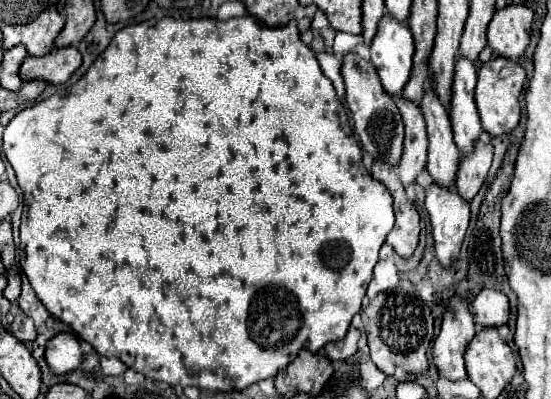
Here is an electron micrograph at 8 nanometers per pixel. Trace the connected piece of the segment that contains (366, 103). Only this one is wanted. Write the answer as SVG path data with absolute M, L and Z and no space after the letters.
M345 53L341 63L341 77L345 83L347 107L353 113L355 133L359 135L361 145L373 155L373 159L399 165L399 159L403 153L403 121L397 111L397 105L381 87L381 81L377 77L373 63L361 59L357 53Z

